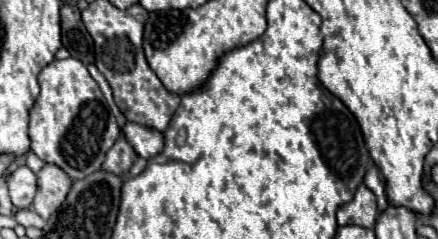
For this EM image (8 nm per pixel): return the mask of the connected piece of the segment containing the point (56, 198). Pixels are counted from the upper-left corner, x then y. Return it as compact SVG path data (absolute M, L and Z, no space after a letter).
M45 165L37 173L37 195L33 199L33 209L43 219L49 219L65 201L71 185L73 181L69 179L69 175L65 175L65 171L61 171L61 167Z

